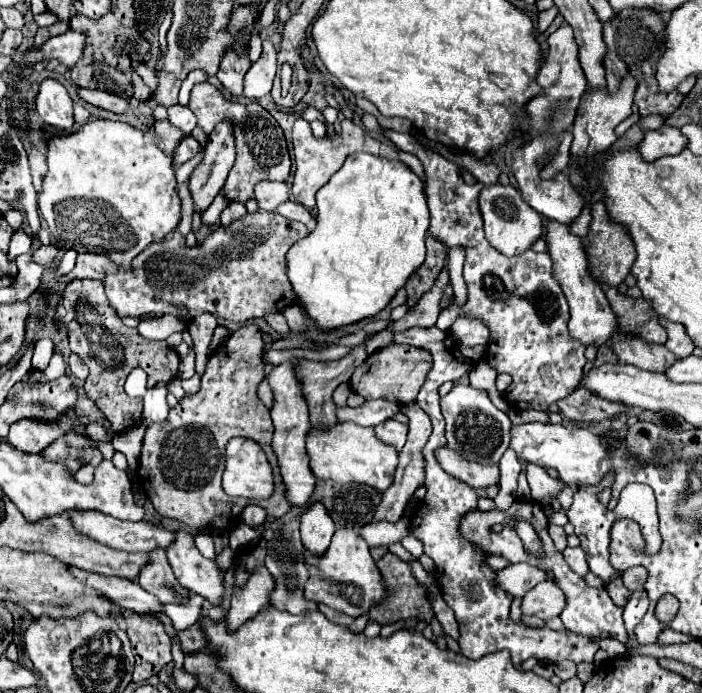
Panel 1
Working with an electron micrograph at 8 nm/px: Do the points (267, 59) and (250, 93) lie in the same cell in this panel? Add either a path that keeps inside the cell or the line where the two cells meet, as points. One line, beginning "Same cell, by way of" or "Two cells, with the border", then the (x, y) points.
Same cell, by way of (255, 76)

